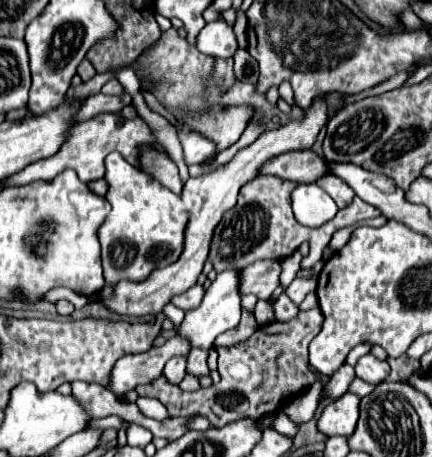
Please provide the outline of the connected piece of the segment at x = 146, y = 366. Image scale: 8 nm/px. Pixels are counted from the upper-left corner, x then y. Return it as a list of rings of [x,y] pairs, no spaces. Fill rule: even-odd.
[[[174,337],[168,339],[162,347],[152,347],[152,351],[148,353],[124,355],[114,365],[108,389],[112,393],[128,393],[138,385],[152,383],[154,379],[158,379],[158,375],[162,375],[162,369],[168,359],[178,355],[188,355],[190,347],[192,345],[188,339]]]

